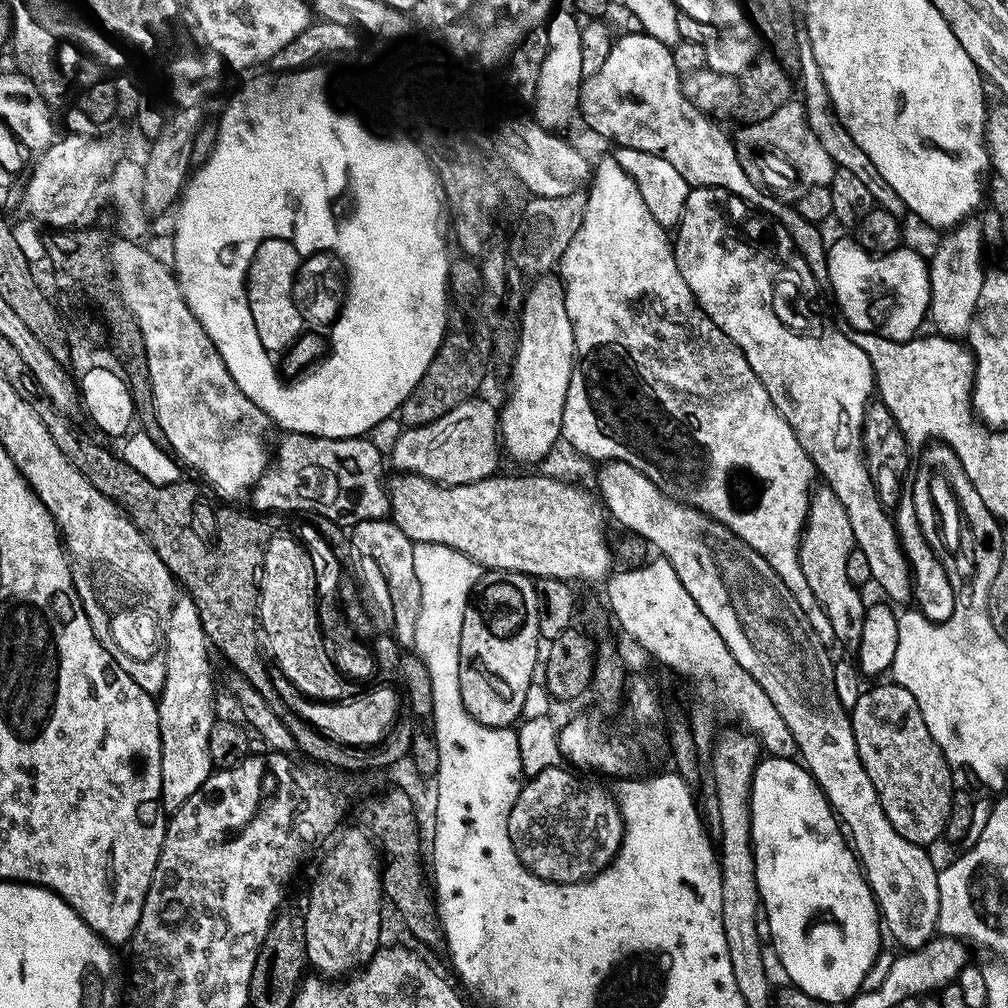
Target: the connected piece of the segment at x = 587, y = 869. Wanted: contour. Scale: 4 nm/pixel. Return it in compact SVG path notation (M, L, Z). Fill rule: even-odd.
M564 766L544 769L523 781L524 789L507 809L512 849L534 875L552 884L580 884L596 876L618 854L624 837L616 797L607 787L587 784L575 775Z

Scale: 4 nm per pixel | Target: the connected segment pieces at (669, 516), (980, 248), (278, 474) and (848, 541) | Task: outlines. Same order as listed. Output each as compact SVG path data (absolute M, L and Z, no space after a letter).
M617 460L605 463L600 472L599 499L602 501L607 515L612 516L651 547L656 547L661 557L674 566L686 594L694 598L698 610L706 614L710 626L718 630L722 641L726 642L730 653L737 662L762 686L762 690L770 696L770 701L782 714L783 721L790 728L797 743L799 759L805 768L812 773L817 786L824 791L824 797L832 805L841 825L846 829L850 842L854 847L856 859L864 869L864 876L872 888L872 897L880 910L883 927L897 940L904 950L921 948L928 940L937 935L936 923L940 913L938 896L938 868L932 865L928 857L927 847L910 842L890 826L890 818L886 818L886 810L882 810L882 802L878 802L878 794L874 790L874 782L870 782L870 774L862 766L862 758L858 758L858 746L854 742L854 730L849 709L838 702L838 694L834 694L834 663L824 649L825 641L806 622L806 614L798 602L794 602L794 594L786 590L786 582L774 574L770 562L762 558L742 538L734 535L726 526L722 526L714 518L704 512L681 504L670 497L644 474L634 470L626 462Z
M969 218L955 228L947 229L941 236L944 237L936 253L930 256L928 265L928 277L932 282L930 324L941 336L964 338L970 330L970 322L974 322L974 310L978 306L978 294L986 271L984 230L979 219Z
M290 432L281 435L280 445L277 446L276 452L274 448L274 459L264 469L260 475L260 481L255 484L250 492L250 501L257 513L268 514L264 512L308 512L312 516L324 515L328 519L332 519L334 523L341 526L351 526L362 522L363 520L382 520L389 515L390 509L388 506L388 489L386 487L386 476L384 480L384 464L386 468L386 460L380 457L380 448L376 444L371 444L368 438L351 436L350 438L326 438L325 436L307 436L301 432Z
M826 486L818 488L811 493L804 531L800 534L802 574L806 576L806 586L810 586L810 594L814 594L818 606L822 606L822 614L826 614L831 635L836 635L850 650L856 650L862 638L866 601L860 597L861 589L852 584L846 574L846 561L856 547L854 530L850 530L850 518L846 518L846 510L842 510L842 502L838 502L834 490Z

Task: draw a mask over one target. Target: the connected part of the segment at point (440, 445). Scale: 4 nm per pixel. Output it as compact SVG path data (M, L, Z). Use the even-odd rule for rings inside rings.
M473 398L454 406L450 414L421 428L404 428L392 444L390 464L404 474L430 478L439 484L473 484L497 471L498 412L488 400Z

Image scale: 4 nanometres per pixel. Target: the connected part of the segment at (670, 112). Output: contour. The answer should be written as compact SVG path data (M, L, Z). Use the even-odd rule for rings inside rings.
M643 30L635 31L625 36L617 35L610 54L606 54L606 62L602 62L602 70L583 81L582 110L602 131L609 132L617 145L658 154L688 180L688 99L680 85L682 72L677 57L676 60L672 57L668 49L671 47L665 41L649 36Z

